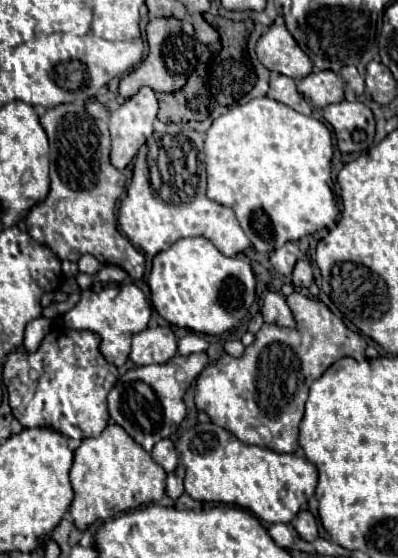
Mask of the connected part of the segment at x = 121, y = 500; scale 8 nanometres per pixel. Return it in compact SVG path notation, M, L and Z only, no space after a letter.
M109 423L99 437L83 439L75 449L71 467L71 485L75 499L71 503L71 517L77 529L87 529L93 521L113 517L113 509L137 509L145 503L155 503L165 493L165 471L151 459L151 455L137 445L123 427Z

